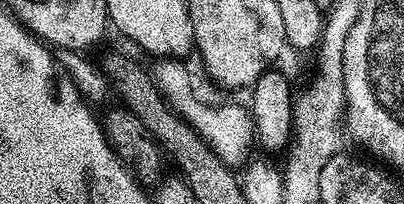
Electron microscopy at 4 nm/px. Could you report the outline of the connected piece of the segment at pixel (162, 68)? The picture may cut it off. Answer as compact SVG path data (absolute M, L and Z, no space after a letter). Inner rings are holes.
M162 58L152 68L152 75L155 84L162 92L162 97L167 104L187 120L199 136L206 141L208 147L220 157L225 164L231 166L242 166L251 159L250 147L255 147L254 119L250 117L249 107L242 104L209 104L206 100L198 97L194 89L194 76L185 68L183 61L178 58ZM239 164L239 165L238 165Z

